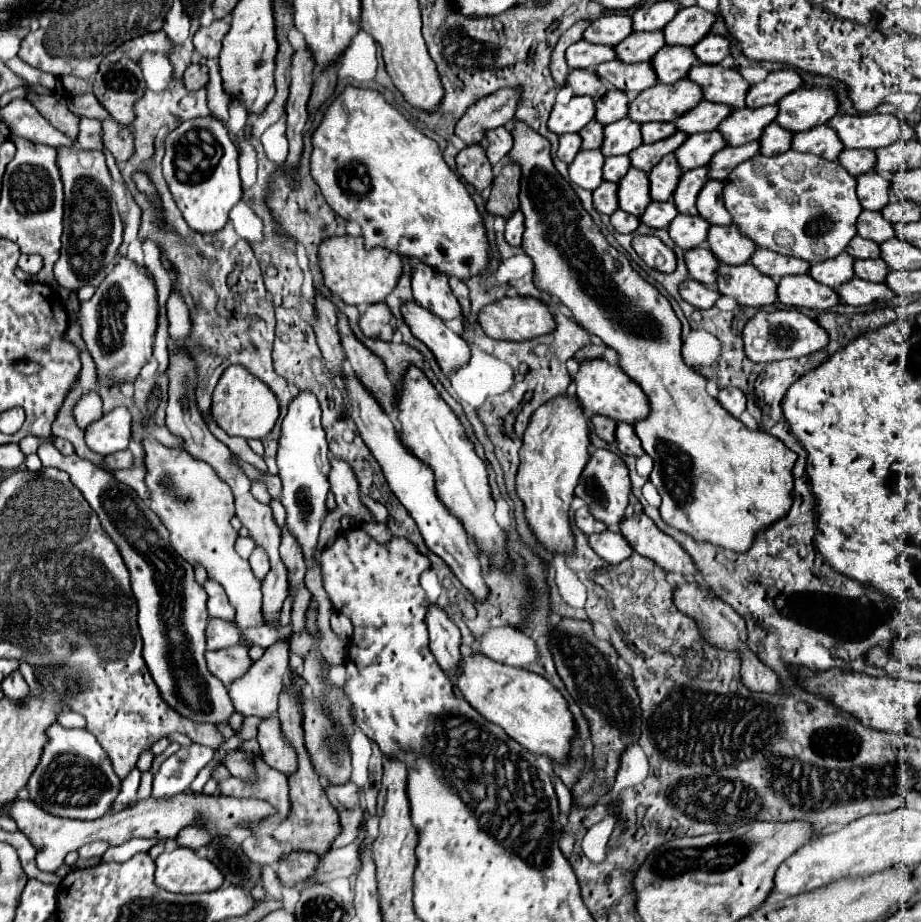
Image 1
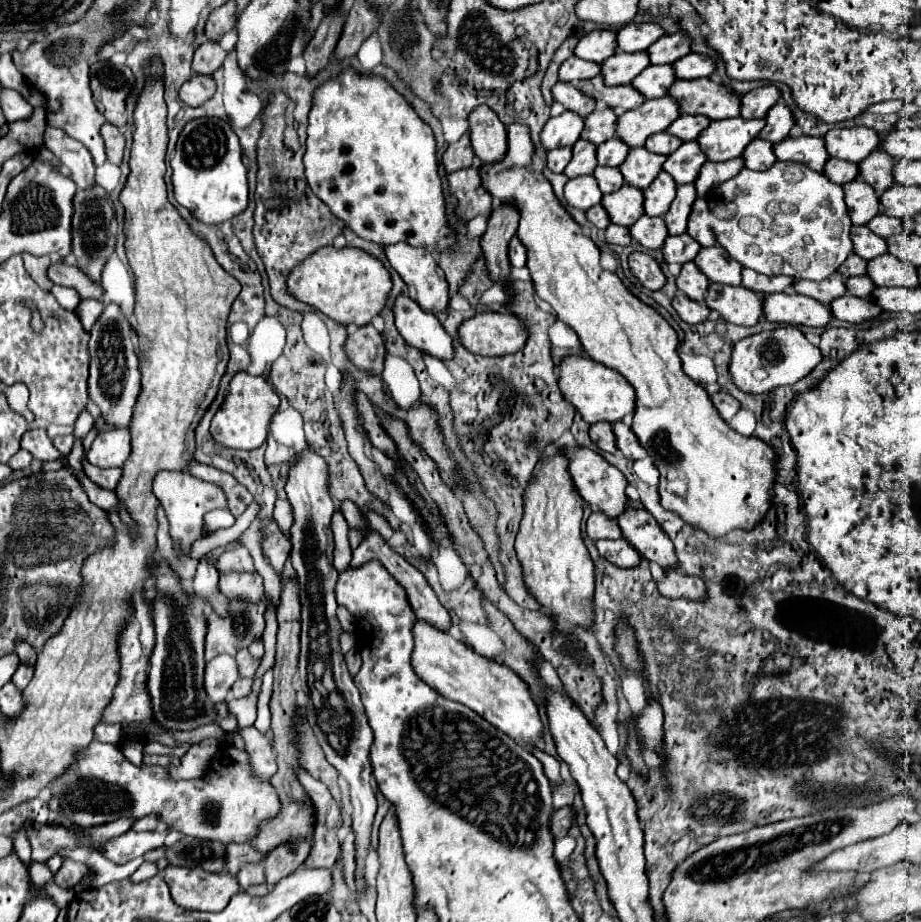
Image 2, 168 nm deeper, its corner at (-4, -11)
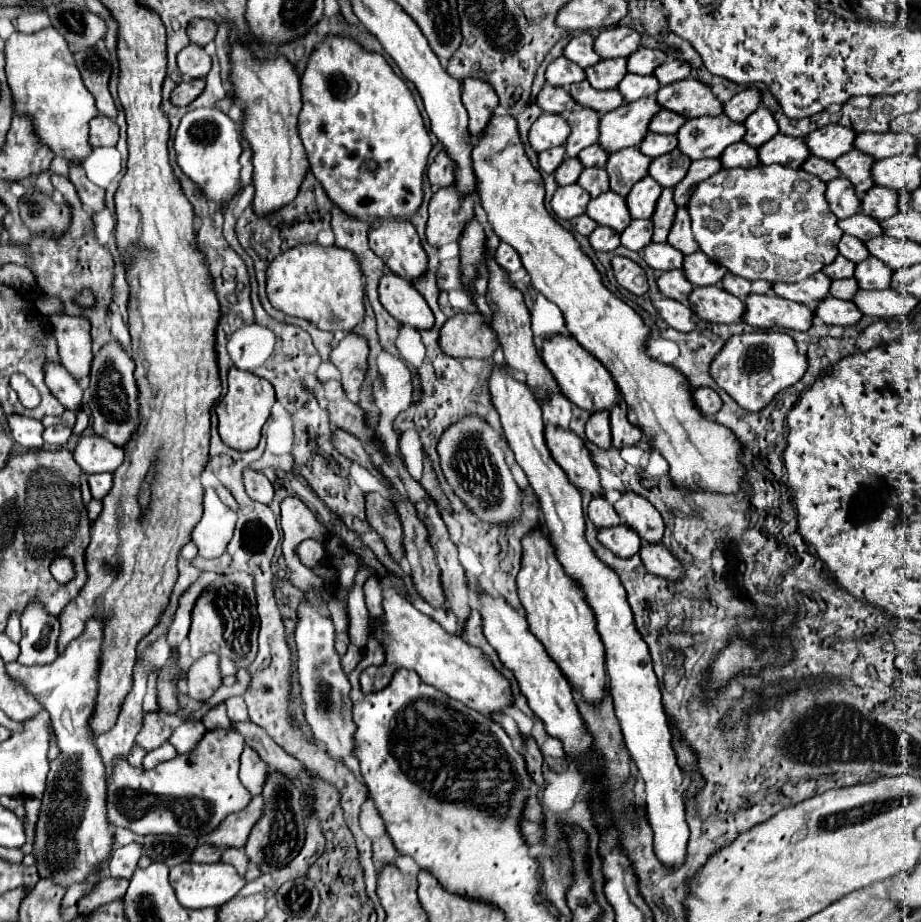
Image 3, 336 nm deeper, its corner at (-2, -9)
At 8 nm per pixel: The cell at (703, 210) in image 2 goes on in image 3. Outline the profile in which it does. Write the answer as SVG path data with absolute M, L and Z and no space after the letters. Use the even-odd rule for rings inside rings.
M677 208L677 216L675 216L675 222L671 226L671 232L669 232L669 238L667 242L671 246L675 246L675 250L679 250L681 254L693 254L699 246L697 242L693 240L693 234L691 234L691 220L689 220L689 214L685 208Z

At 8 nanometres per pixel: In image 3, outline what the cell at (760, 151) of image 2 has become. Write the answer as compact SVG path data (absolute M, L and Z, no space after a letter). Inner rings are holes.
M745 142L727 146L727 150L723 150L719 160L723 162L723 168L751 168L751 166L759 164L757 150L747 146Z

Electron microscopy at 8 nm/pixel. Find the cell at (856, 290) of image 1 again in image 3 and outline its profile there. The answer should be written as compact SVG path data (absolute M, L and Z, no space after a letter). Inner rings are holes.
M827 296L825 300L819 302L819 306L813 312L821 322L825 324L837 324L837 326L853 326L861 320L861 312L853 302L837 300L833 296Z

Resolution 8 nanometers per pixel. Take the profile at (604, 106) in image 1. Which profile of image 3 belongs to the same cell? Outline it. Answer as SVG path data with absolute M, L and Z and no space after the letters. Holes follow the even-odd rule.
M581 108L569 116L571 134L567 138L567 156L575 158L583 148L599 140L599 114L591 108Z

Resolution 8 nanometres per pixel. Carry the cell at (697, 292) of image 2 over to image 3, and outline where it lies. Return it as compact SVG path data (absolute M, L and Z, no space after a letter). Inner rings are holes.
M669 270L669 272L663 272L661 278L657 280L657 286L659 290L671 298L671 300L677 300L681 304L689 304L689 292L693 290L693 286L687 282L687 278L683 276L681 270Z

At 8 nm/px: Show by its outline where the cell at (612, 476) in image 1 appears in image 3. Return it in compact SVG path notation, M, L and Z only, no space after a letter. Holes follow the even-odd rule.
M545 426L545 442L553 460L563 468L567 478L579 488L589 490L591 494L603 494L599 484L599 472L589 458L589 450L583 440L571 430L559 426Z

